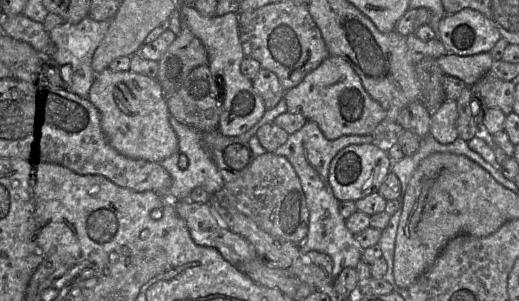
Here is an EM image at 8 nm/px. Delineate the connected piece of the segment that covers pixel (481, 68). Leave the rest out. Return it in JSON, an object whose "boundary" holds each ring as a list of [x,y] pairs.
{"boundary":[[[490,52],[468,56],[449,53],[437,58],[437,63],[446,75],[461,79],[467,86],[475,85],[490,72],[493,61]]]}

